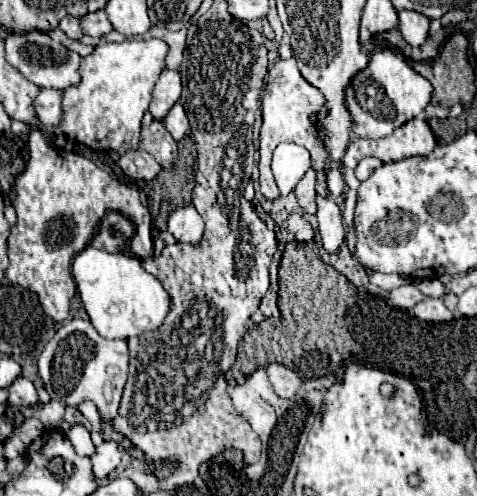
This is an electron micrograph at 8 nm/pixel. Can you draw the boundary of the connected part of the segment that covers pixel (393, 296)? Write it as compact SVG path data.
M405 284L405 286L401 286L401 288L395 288L395 290L391 290L389 294L387 294L387 302L391 304L391 306L397 306L397 308L403 308L403 310L407 310L407 308L413 308L419 300L423 300L425 296L413 286L413 284Z

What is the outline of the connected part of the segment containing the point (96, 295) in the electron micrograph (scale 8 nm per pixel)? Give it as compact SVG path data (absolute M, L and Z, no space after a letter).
M87 246L83 252L75 256L73 262L73 278L77 282L83 308L91 318L91 324L97 328L97 332L105 338L131 338L131 336L141 336L143 332L151 332L159 328L171 310L171 296L163 288L163 284L149 274L143 266L141 260L135 256L125 256L125 254L109 254L105 250L97 250L93 246Z

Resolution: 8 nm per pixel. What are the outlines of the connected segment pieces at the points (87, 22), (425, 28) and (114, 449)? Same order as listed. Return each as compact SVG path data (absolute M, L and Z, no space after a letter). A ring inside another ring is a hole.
M99 10L99 12L91 12L91 14L87 14L87 16L81 18L81 30L83 30L83 34L101 38L101 36L109 34L113 30L113 26L107 20L105 10Z
M411 10L399 12L399 32L411 46L421 46L429 32L429 20L427 16Z
M103 442L101 446L97 446L95 454L91 456L91 462L93 462L93 472L95 472L95 478L97 480L105 480L121 462L121 446L119 442Z

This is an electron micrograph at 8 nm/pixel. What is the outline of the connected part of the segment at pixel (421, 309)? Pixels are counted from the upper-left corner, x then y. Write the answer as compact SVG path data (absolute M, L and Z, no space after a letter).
M431 298L419 302L419 305L416 305L411 313L420 321L436 324L449 322L454 319L453 312L445 308L443 302L435 302L435 300L431 300Z

